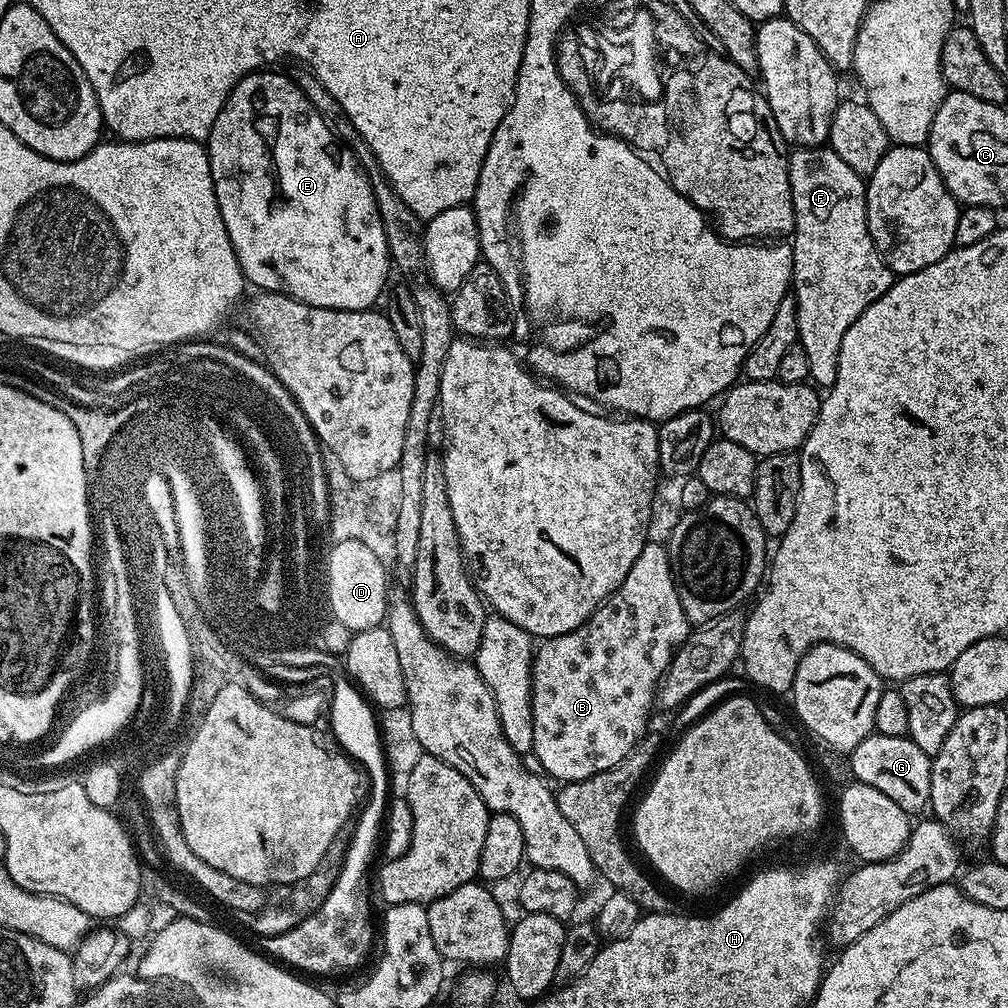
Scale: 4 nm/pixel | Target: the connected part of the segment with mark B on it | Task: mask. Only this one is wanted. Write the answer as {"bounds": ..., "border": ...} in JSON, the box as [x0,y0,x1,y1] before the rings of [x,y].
{"bounds":[531,543,690,782],"border":[[[645,543],[642,554],[638,554],[638,558],[634,558],[634,566],[630,566],[630,574],[626,574],[626,578],[620,583],[618,590],[612,592],[611,596],[597,608],[594,615],[586,623],[561,636],[547,637],[541,643],[544,645],[541,648],[539,645],[535,649],[532,658],[532,725],[534,726],[534,742],[532,743],[531,755],[536,756],[537,762],[545,768],[543,771],[553,781],[555,781],[554,779],[560,780],[559,782],[585,780],[602,770],[610,770],[610,766],[622,762],[622,758],[626,758],[626,754],[630,754],[632,749],[644,739],[649,731],[648,715],[651,714],[652,708],[654,709],[656,704],[656,688],[660,684],[660,679],[664,676],[664,671],[670,666],[672,655],[680,649],[680,644],[687,638],[690,631],[688,619],[682,610],[682,602],[678,598],[676,583],[672,580],[672,567],[670,566],[667,547],[663,543],[652,543]]]}

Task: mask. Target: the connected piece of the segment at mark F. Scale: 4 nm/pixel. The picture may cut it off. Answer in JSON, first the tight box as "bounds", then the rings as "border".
{"bounds":[788,146,894,390],"border":[[[830,146],[797,147],[788,157],[788,177],[792,191],[792,209],[796,215],[791,237],[794,270],[792,288],[798,306],[798,334],[802,350],[810,361],[808,380],[817,389],[827,390],[838,378],[838,354],[846,330],[865,310],[894,283],[894,273],[888,269],[874,246],[868,229],[868,194],[865,177],[859,176]]]}

